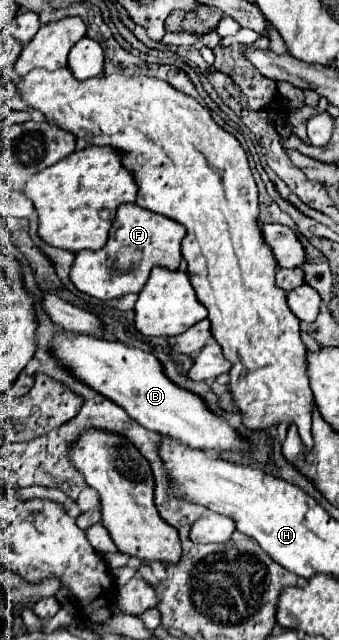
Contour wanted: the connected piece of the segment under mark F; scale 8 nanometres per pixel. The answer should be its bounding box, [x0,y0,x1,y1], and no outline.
[70,203,186,301]

